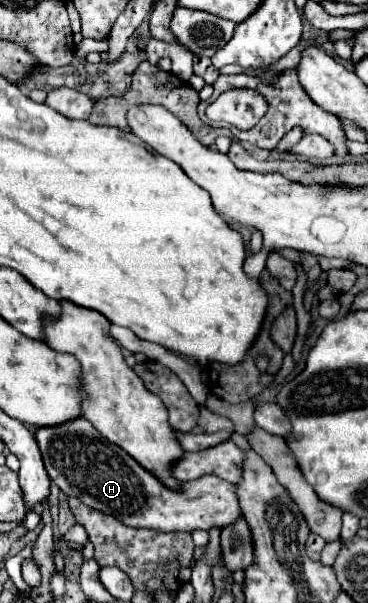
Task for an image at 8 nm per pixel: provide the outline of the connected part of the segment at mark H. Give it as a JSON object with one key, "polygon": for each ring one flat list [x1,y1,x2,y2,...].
{"polygon":[[75,419,67,425,39,429,35,433,45,469,53,483,65,493,79,497,87,507,111,513,129,527,157,531,195,531,233,525,241,517,237,489,215,475,199,477,183,483,181,491,171,491,159,485,159,479,131,459,115,443,109,443,87,419]]}

